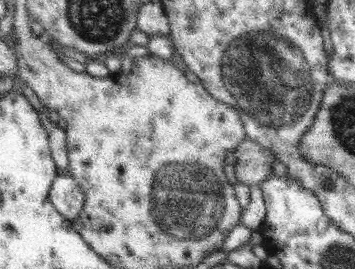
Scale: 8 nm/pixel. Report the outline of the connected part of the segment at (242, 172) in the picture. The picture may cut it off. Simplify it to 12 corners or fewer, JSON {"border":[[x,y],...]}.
{"border":[[244,139],[234,150],[238,183],[269,178],[274,152]]}

